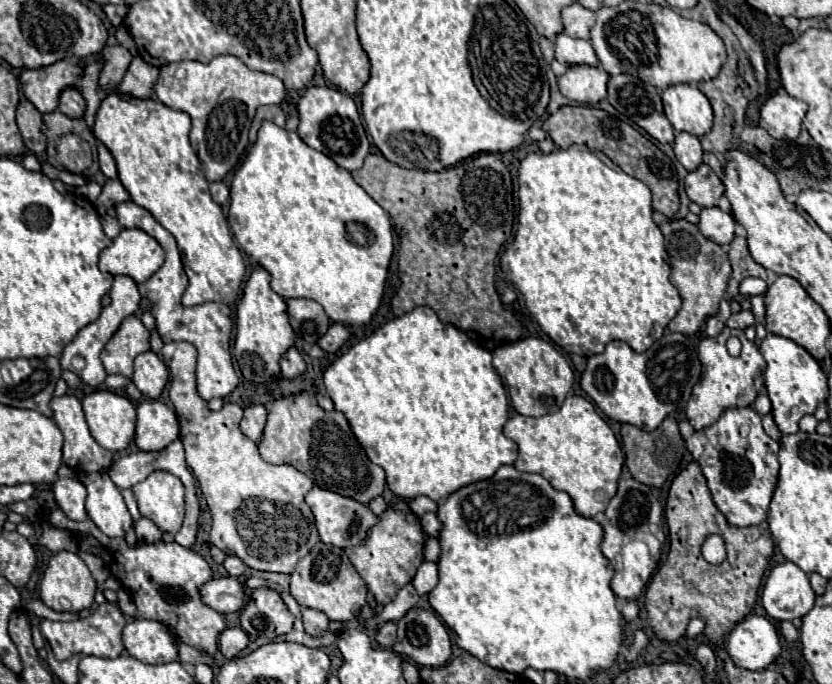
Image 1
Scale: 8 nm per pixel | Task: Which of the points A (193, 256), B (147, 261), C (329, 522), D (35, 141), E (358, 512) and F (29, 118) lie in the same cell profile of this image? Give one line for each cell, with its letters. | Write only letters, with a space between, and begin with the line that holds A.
A
B
C E
D F

